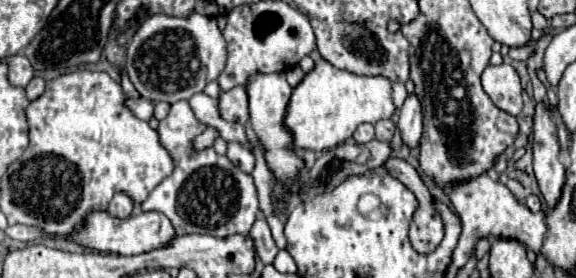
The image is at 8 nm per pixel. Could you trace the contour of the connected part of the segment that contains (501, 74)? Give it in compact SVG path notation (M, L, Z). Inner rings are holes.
M512 64L488 66L482 74L484 92L504 112L518 116L522 110L522 86Z

